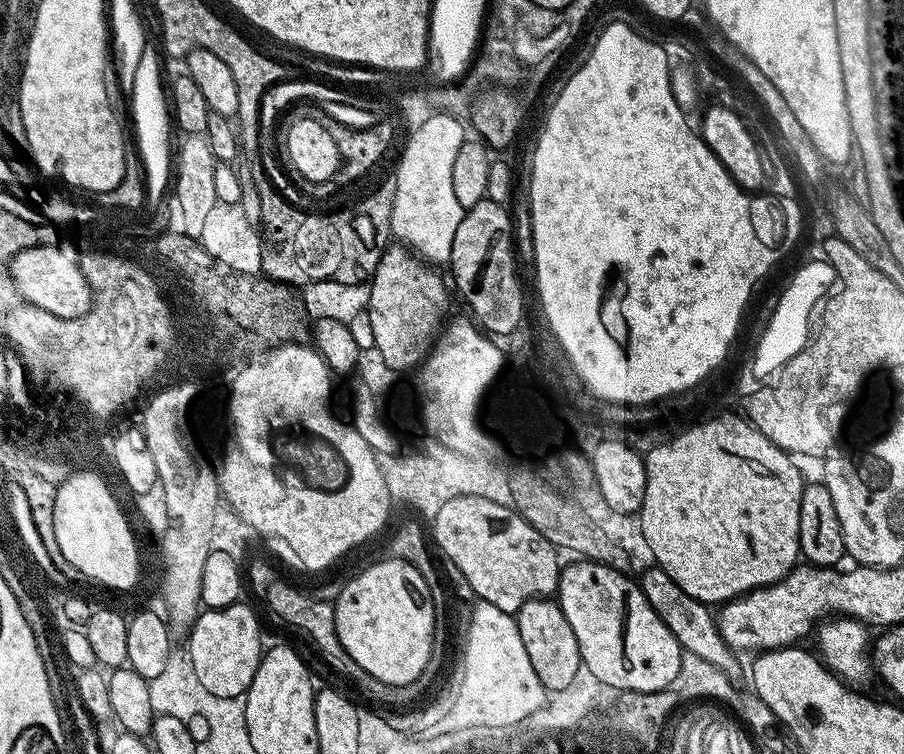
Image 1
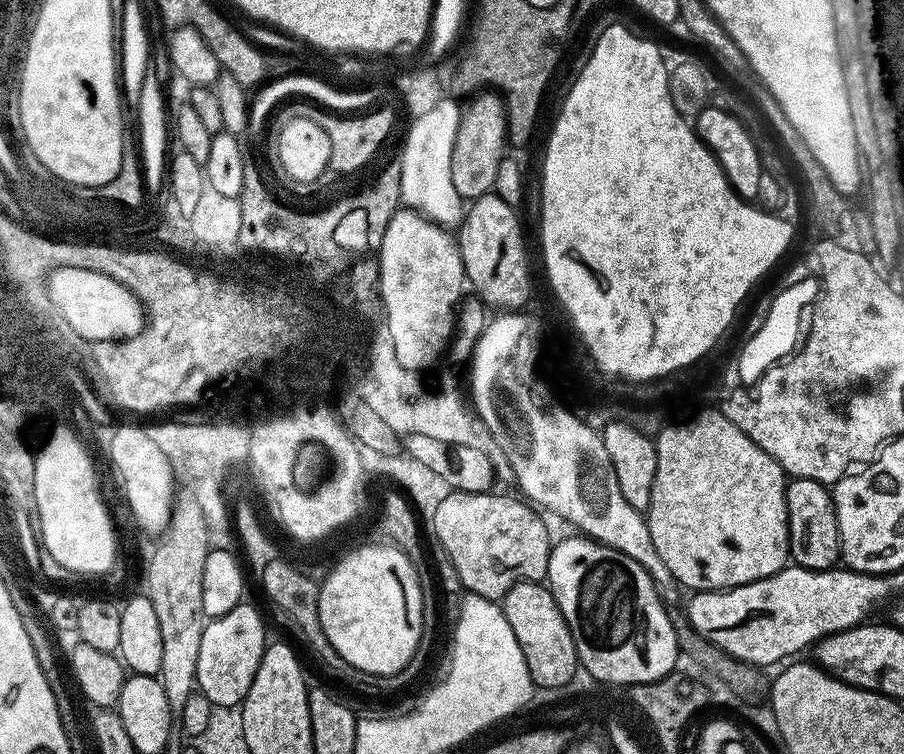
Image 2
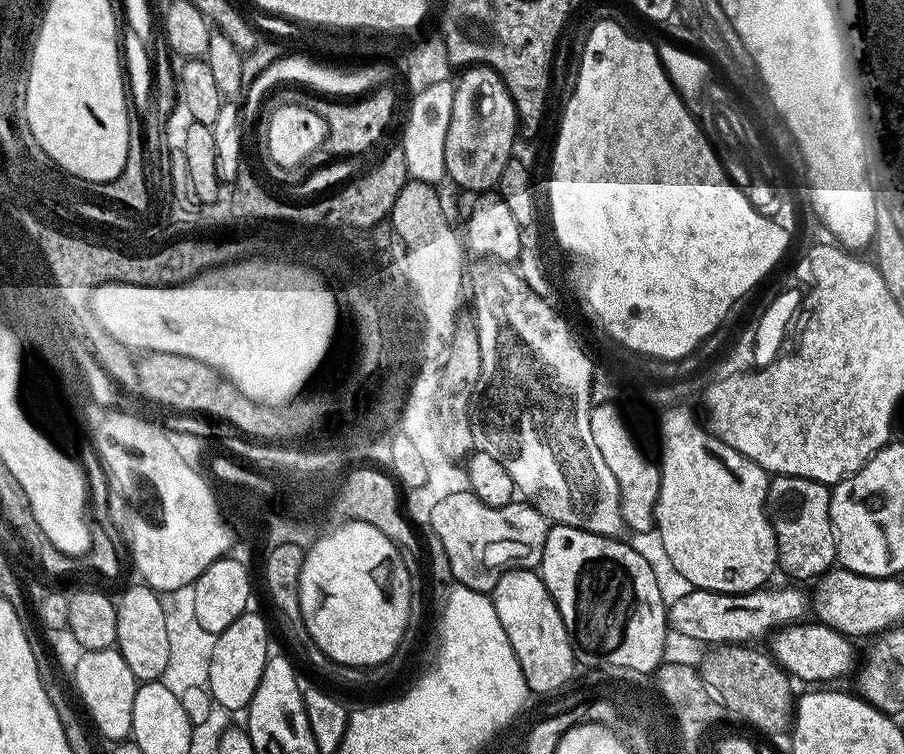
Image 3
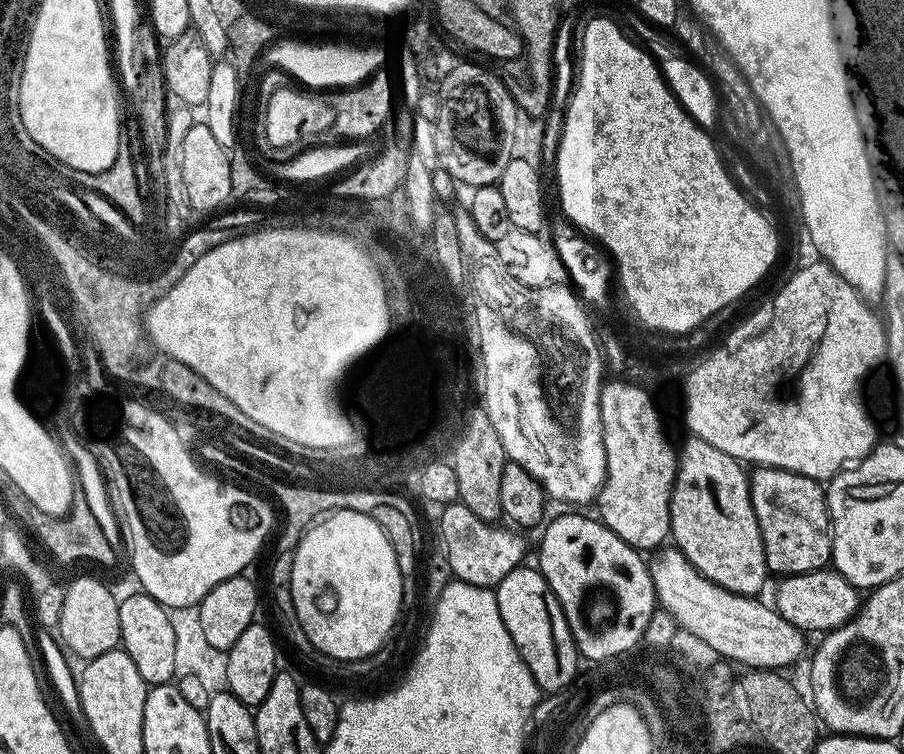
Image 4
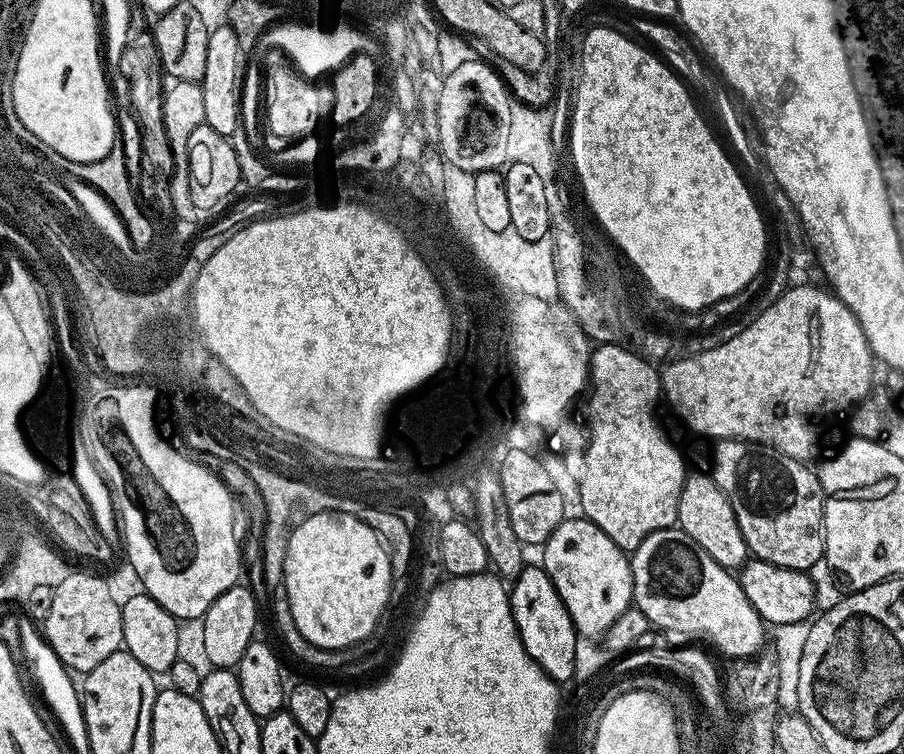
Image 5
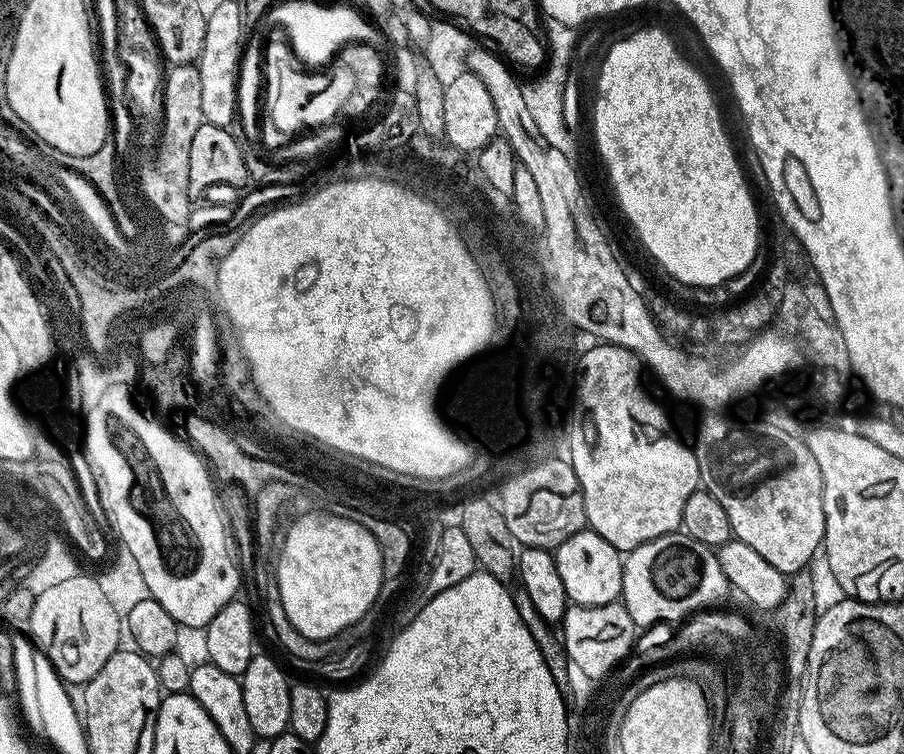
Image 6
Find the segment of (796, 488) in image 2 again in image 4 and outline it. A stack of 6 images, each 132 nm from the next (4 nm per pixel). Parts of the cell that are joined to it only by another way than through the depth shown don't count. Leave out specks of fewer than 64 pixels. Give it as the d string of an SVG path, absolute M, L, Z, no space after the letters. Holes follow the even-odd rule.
M757 467L748 485L754 514L762 530L766 566L777 577L816 572L832 559L832 534L828 519L828 497L821 481L811 480L785 468Z

